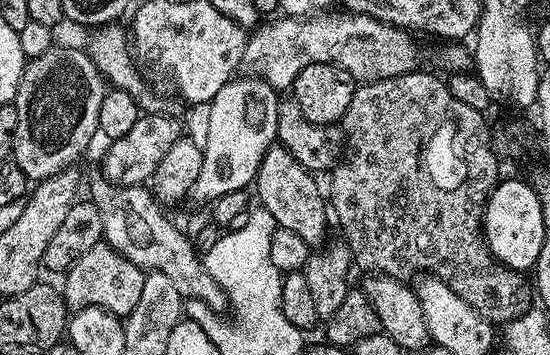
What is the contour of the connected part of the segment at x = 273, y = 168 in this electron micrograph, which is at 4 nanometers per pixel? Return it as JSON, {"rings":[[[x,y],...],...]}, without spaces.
{"rings":[[[279,143],[263,155],[262,163],[256,173],[254,188],[259,206],[268,210],[270,217],[274,217],[279,229],[290,229],[290,233],[298,233],[302,241],[310,249],[319,249],[325,246],[328,235],[328,219],[330,223],[330,207],[326,202],[325,192],[316,183],[317,179],[304,166],[298,165],[294,157]]]}

